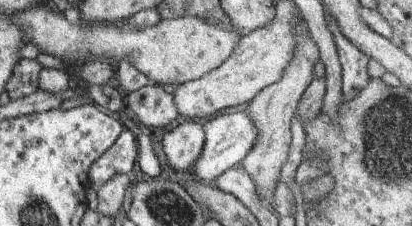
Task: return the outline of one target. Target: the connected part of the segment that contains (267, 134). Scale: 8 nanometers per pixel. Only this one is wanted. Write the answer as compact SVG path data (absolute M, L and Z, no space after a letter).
M302 19L296 32L296 53L285 68L282 78L269 87L263 88L250 102L245 113L257 128L256 142L252 151L242 161L244 169L253 180L258 197L263 205L275 206L276 185L284 178L283 167L288 160L292 145L291 123L298 111L298 103L304 91L314 80L313 66L320 59L317 45L311 39L307 24Z

